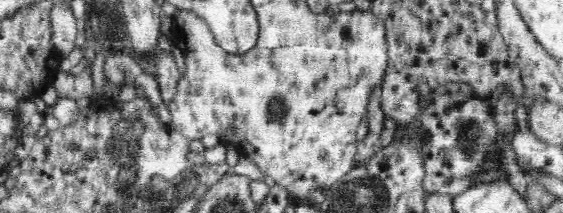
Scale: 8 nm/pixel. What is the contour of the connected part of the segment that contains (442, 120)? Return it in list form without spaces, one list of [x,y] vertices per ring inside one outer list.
[[[440,94],[421,114],[421,123],[428,134],[424,147],[426,193],[441,192],[453,197],[465,192],[471,186],[470,176],[481,168],[497,134],[491,101],[473,97],[455,103],[451,95]]]

